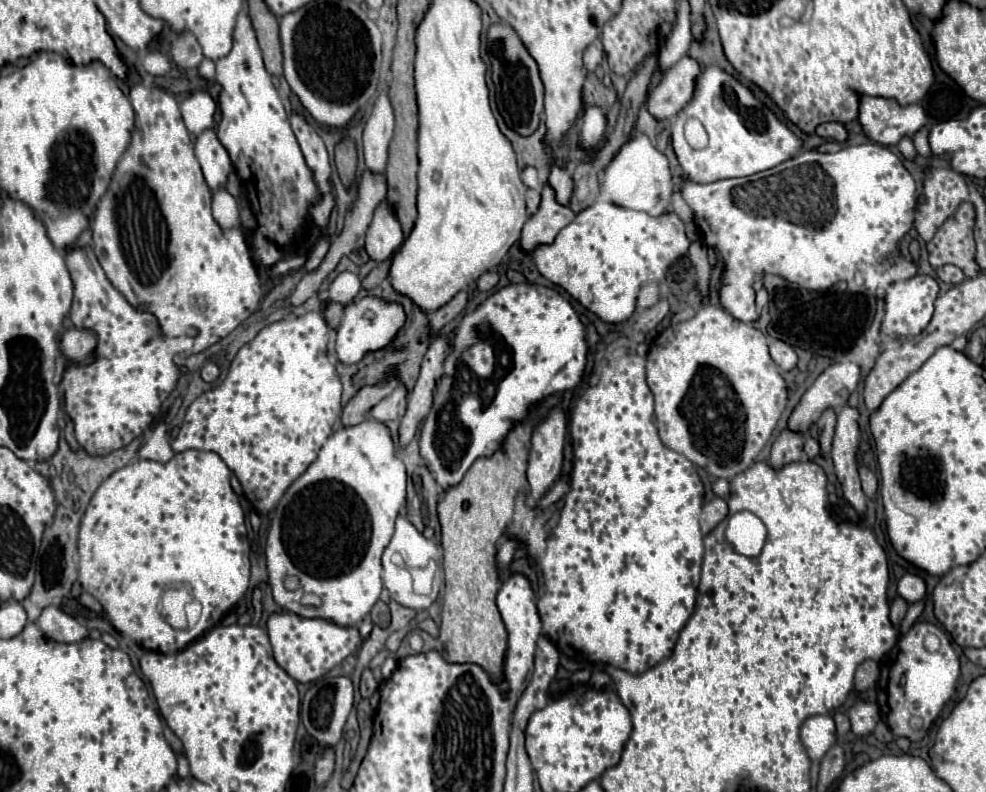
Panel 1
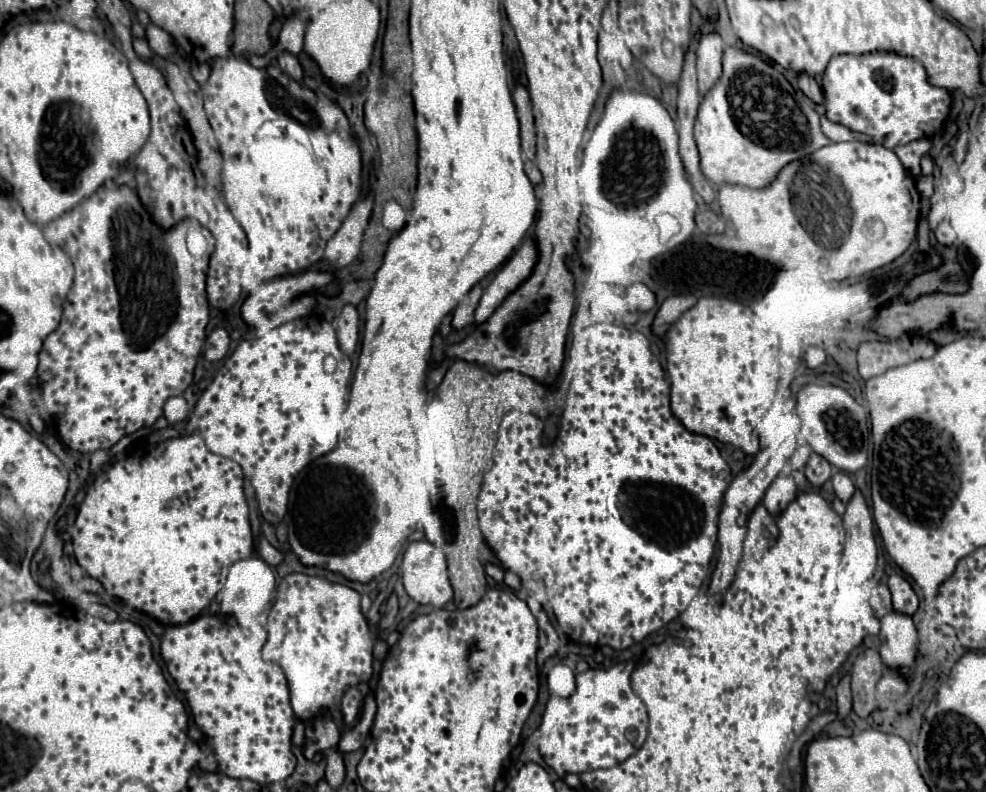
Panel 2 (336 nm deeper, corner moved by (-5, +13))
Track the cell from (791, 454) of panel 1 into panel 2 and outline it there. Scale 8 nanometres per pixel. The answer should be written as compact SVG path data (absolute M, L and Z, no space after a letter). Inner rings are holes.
M784 475L784 477L778 477L768 487L762 503L770 511L770 515L778 515L794 497L796 497L796 483L792 477Z

